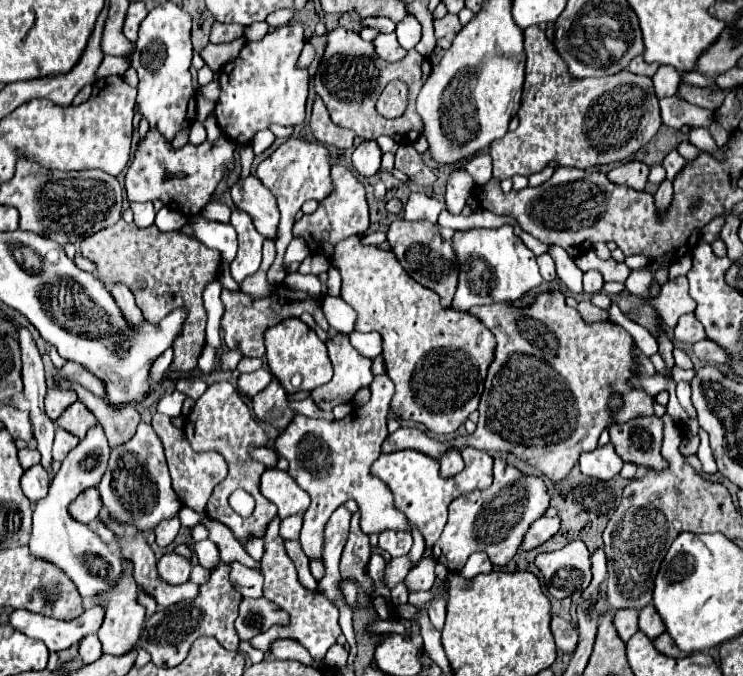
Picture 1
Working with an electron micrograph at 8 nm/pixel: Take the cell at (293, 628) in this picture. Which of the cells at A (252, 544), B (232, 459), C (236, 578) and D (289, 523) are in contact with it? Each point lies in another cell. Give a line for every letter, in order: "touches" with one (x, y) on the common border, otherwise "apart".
A: touches (263, 548)
B: touches (265, 525)
C: touches (263, 582)
D: touches (278, 532)

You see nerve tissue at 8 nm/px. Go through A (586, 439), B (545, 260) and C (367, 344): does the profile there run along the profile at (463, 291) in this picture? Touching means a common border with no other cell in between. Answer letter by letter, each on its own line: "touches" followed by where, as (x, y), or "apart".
A: touches (489, 304)
B: touches (539, 268)
C: apart

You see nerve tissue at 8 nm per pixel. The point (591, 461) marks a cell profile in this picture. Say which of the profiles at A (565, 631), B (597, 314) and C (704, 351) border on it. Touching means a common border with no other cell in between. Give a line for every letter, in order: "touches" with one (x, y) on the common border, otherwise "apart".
A: apart
B: apart
C: apart

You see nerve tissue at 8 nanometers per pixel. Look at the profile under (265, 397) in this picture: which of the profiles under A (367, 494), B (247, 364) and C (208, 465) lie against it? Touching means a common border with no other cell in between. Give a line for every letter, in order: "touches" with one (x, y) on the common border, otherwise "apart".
A: touches (288, 422)
B: apart
C: apart

